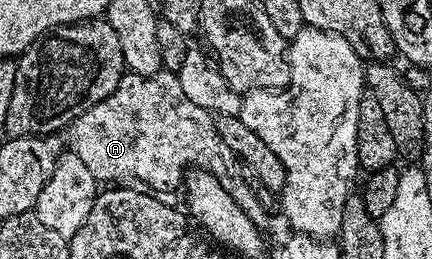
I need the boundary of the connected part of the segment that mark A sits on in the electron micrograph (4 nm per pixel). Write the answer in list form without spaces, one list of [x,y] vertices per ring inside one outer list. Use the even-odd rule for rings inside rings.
[[[161,71],[159,73],[155,73],[152,77],[143,77],[137,73],[129,72],[127,75],[120,78],[118,87],[110,94],[110,96],[106,99],[102,99],[94,107],[90,107],[82,115],[78,115],[78,119],[74,119],[72,121],[71,125],[69,125],[66,130],[66,136],[68,136],[68,141],[66,137],[67,148],[74,155],[78,155],[78,159],[82,159],[82,163],[86,163],[86,167],[90,171],[90,175],[94,175],[97,182],[100,183],[116,183],[119,182],[116,181],[119,177],[121,177],[121,179],[137,177],[142,180],[142,182],[148,184],[152,191],[170,192],[172,190],[179,190],[186,176],[186,170],[189,167],[195,167],[198,169],[205,169],[206,172],[212,173],[213,176],[216,177],[218,183],[220,183],[228,193],[235,195],[237,198],[251,198],[254,193],[253,186],[251,184],[248,186],[247,183],[244,182],[243,175],[236,173],[236,167],[238,168],[238,158],[231,153],[230,148],[226,147],[226,145],[222,143],[222,139],[219,137],[218,131],[216,130],[216,122],[213,114],[208,113],[202,107],[198,107],[195,103],[190,103],[190,99],[186,99],[186,94],[182,91],[182,83],[180,82],[179,76],[175,73]]]

